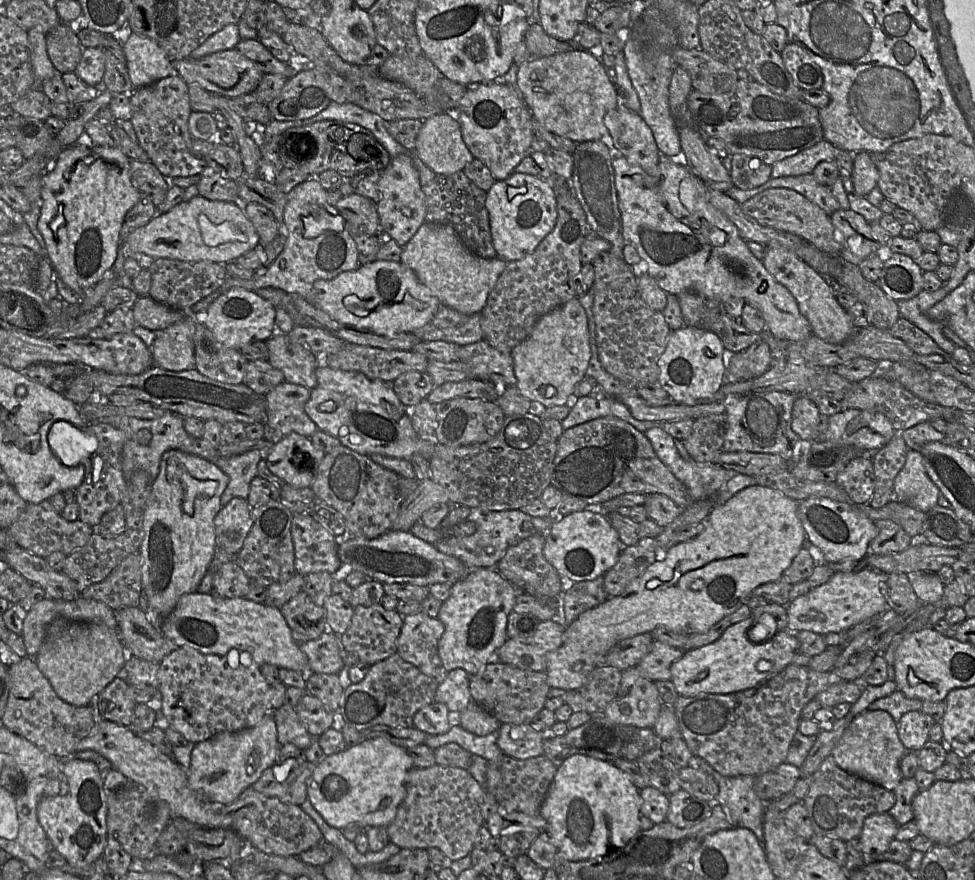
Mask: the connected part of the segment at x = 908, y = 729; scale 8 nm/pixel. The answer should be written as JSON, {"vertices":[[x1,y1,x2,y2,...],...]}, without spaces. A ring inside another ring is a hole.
{"vertices":[[919,711,905,713,897,724,898,735,907,751,920,750,929,740,929,731,936,721]]}

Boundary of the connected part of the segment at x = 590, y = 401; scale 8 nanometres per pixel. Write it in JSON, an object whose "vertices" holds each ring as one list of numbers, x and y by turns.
{"vertices":[[598,388,590,396,580,397,570,409,568,416,561,422,563,431,574,426,604,417,615,417,631,424,643,434,661,423,640,421,633,417,621,400,609,397]]}

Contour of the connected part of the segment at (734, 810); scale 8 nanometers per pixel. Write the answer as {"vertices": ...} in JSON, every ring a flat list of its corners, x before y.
{"vertices":[[714,771,719,786,717,802,732,818,732,826,751,830,764,848,764,814,766,803,754,791,757,776,722,776]]}

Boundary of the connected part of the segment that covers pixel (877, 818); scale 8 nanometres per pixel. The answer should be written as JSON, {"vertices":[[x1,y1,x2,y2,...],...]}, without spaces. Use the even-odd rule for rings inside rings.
{"vertices":[[880,813,865,819,860,837,857,839,865,856,876,857,887,851,895,839,899,824,888,813]]}

